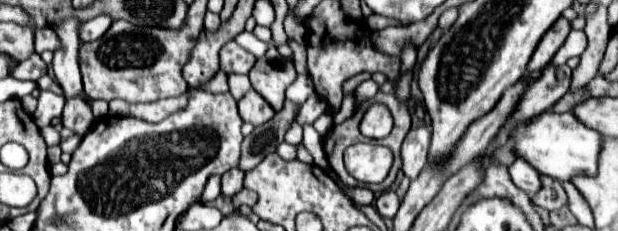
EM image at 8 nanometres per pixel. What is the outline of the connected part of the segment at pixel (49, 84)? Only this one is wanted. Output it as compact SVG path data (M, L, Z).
M47 74L40 77L37 83L38 83L39 89L49 90L58 95L62 95L63 97L65 97L65 93L63 93L63 89L61 89L60 85Z

